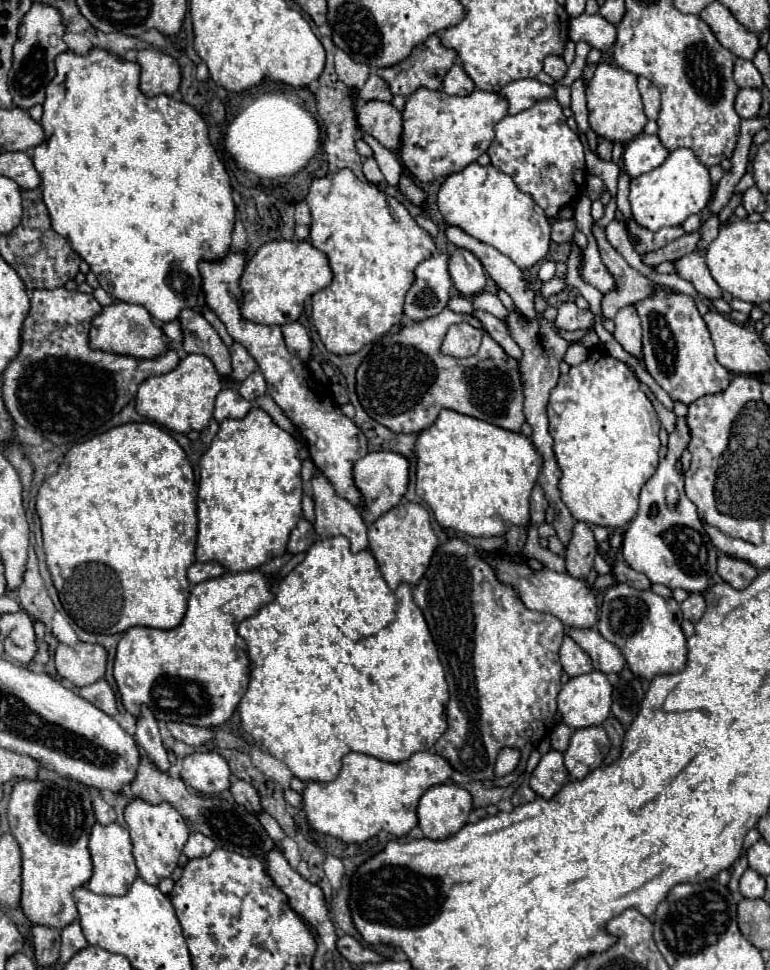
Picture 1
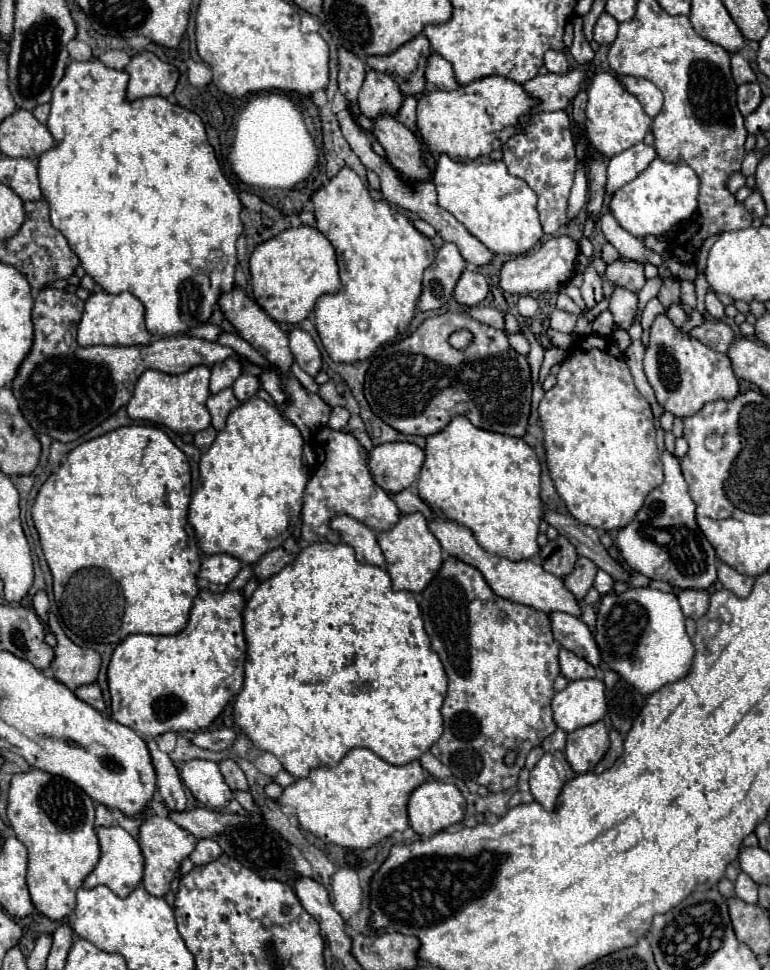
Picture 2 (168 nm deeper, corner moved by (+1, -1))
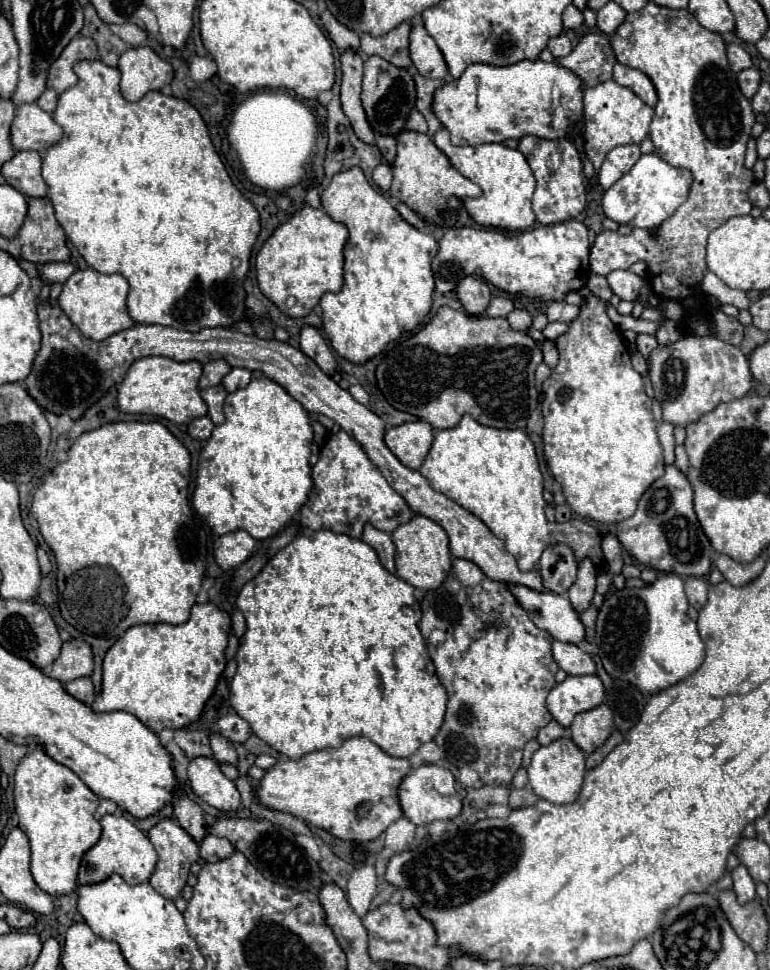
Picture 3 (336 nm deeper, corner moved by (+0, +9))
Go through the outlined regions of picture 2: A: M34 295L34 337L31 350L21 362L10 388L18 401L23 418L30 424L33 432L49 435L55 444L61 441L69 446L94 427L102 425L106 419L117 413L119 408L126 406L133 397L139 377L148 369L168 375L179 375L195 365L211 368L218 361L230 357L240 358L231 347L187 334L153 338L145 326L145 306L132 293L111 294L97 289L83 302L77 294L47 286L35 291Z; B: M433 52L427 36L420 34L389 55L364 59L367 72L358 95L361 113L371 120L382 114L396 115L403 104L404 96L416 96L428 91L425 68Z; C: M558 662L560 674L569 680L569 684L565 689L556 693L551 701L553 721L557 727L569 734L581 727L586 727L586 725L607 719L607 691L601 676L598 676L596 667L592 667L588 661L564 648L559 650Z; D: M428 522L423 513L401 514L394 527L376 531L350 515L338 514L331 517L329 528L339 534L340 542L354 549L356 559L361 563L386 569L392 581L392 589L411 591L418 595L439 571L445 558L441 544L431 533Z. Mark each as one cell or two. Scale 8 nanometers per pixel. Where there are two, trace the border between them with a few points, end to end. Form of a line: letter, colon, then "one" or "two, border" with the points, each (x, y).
A: two, border (84, 301), (75, 338), (83, 346), (95, 344), (122, 346), (148, 344), (154, 338)
B: two, border (367, 69), (388, 73), (398, 83), (399, 91), (404, 95)
C: two, border (597, 676), (577, 678), (569, 681)
D: two, border (376, 531), (376, 542), (384, 557), (386, 568)

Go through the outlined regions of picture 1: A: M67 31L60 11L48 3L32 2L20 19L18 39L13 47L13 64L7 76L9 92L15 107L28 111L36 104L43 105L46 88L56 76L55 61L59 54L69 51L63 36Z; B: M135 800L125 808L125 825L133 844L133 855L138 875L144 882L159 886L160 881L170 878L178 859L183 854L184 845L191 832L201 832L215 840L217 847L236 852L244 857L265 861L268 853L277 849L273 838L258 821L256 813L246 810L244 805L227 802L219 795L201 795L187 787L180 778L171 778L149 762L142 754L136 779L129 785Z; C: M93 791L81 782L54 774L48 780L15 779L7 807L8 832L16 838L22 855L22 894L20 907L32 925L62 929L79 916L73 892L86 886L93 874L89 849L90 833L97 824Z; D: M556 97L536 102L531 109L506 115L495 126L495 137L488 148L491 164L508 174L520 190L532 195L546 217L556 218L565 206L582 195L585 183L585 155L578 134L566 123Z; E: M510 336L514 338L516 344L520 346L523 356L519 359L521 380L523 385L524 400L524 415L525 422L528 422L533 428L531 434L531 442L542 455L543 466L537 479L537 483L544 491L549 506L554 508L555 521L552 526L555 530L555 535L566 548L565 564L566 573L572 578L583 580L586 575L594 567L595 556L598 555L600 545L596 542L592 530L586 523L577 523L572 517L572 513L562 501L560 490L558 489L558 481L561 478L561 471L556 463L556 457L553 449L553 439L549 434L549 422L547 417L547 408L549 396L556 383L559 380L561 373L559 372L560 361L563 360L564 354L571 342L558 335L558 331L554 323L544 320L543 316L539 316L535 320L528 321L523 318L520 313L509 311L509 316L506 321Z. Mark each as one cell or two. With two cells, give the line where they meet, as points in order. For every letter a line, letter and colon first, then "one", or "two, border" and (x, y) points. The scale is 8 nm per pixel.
A: one
B: two, border (135, 799), (143, 799), (152, 804), (165, 801), (181, 816), (191, 831)
C: one
D: one
E: two, border (576, 522), (573, 525), (571, 538), (567, 543), (566, 549)

